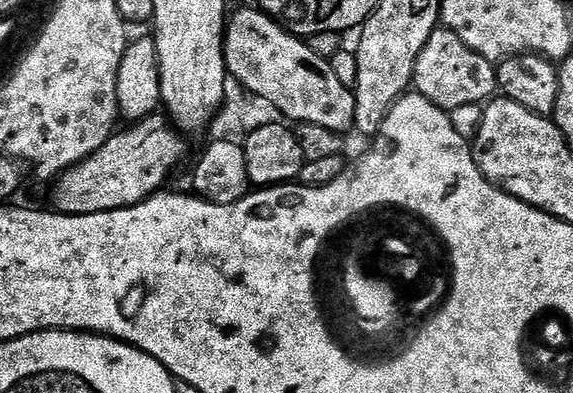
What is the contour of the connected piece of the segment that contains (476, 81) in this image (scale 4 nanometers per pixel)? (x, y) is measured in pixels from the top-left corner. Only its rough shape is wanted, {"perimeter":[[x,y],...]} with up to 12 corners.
{"perimeter":[[430,32],[412,86],[449,112],[497,93],[497,67],[454,32]]}

